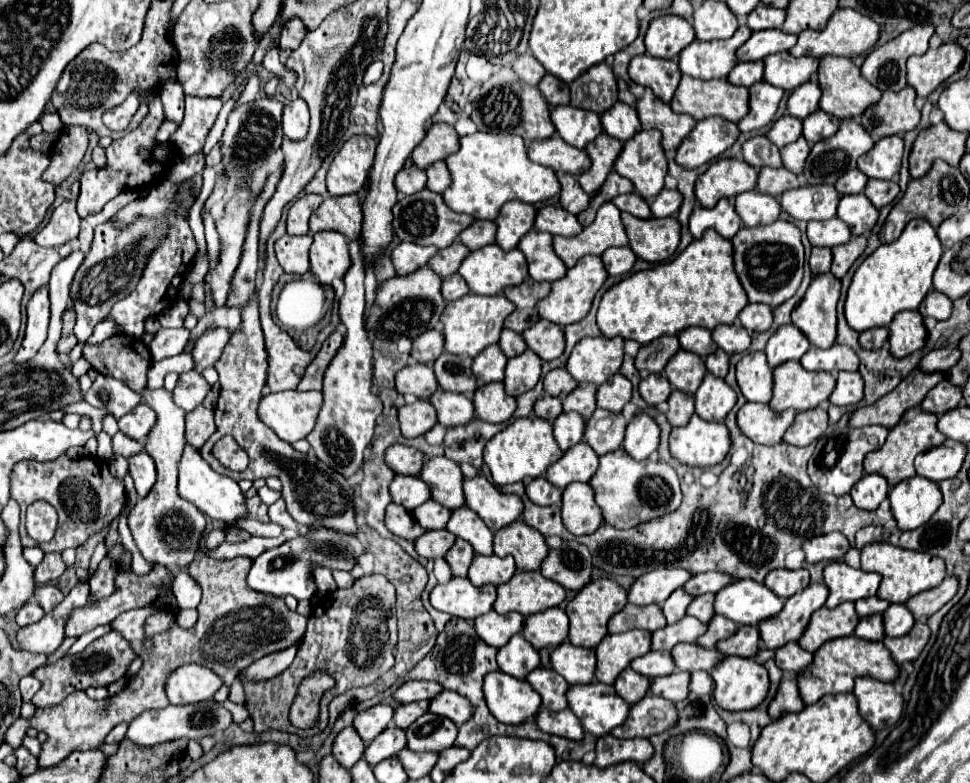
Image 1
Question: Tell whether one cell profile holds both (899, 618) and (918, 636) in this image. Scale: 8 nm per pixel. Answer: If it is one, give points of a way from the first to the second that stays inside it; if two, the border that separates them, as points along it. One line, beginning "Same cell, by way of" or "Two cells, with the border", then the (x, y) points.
Two cells, with the border (887, 637), (895, 638), (904, 636), (904, 634), (907, 634), (914, 627), (915, 621)

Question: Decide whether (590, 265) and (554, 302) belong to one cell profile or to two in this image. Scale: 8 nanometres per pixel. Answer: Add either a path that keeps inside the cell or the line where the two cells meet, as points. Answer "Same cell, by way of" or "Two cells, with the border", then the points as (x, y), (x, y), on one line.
Same cell, by way of (576, 287)

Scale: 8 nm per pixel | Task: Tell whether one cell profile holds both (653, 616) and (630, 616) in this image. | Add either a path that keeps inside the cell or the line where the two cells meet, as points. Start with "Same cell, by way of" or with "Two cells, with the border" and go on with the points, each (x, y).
Same cell, by way of (641, 611)

